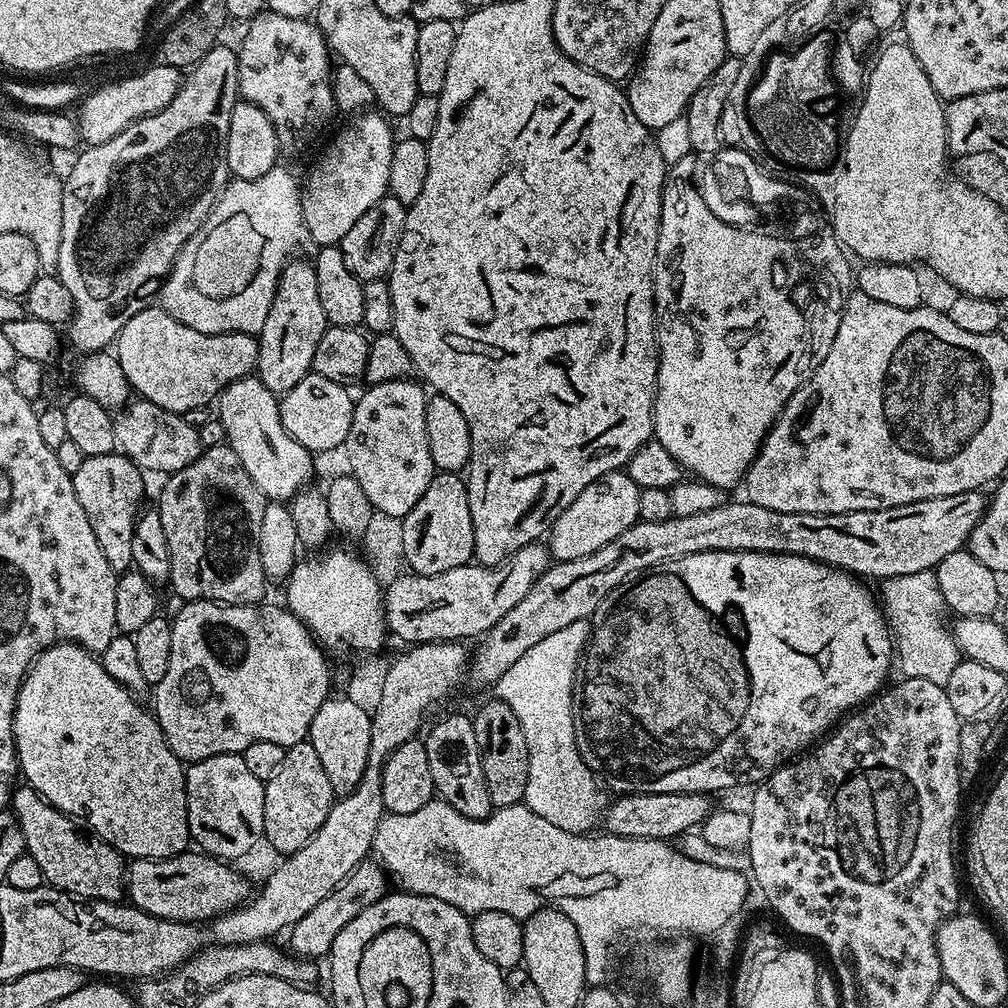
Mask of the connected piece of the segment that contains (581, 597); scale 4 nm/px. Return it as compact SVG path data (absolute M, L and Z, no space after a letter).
M977 490L974 492L967 492L966 494L950 494L942 498L926 498L918 502L910 502L906 506L898 506L897 508L887 508L886 510L870 510L869 512L847 512L846 514L826 514L819 516L818 514L782 514L782 510L766 510L766 506L758 506L757 504L750 504L743 499L719 504L714 510L704 510L702 514L690 514L689 516L674 516L669 520L662 522L646 522L640 520L634 526L630 526L626 530L622 530L622 534L618 534L618 538L614 538L614 542L606 542L606 546L602 546L602 550L594 550L594 554L586 554L586 558L574 558L573 560L561 560L553 563L547 568L543 574L538 578L538 582L534 582L534 586L530 588L530 594L526 594L526 598L522 598L522 602L518 602L518 606L514 606L514 610L510 610L510 614L506 614L506 618L499 620L489 632L484 633L480 644L470 656L470 680L476 684L488 684L494 686L498 682L498 678L502 678L502 674L506 674L506 670L510 670L510 666L514 666L514 662L518 662L518 658L522 658L522 654L526 654L526 650L530 650L530 646L535 646L536 643L542 642L542 638L546 638L546 634L554 634L557 630L563 630L566 626L570 626L570 622L578 622L579 620L588 620L596 612L596 608L606 598L608 592L613 592L616 587L624 580L629 580L631 576L638 576L645 572L648 568L656 568L660 564L665 564L671 560L677 560L683 556L690 554L698 554L699 552L777 552L778 554L790 554L791 556L809 556L812 560L817 560L819 564L830 564L833 568L843 568L845 572L855 574L860 578L868 578L864 576L880 576L879 578L887 578L890 576L901 576L902 574L918 574L919 572L926 572L935 569L936 565L942 562L942 558L946 558L946 554L954 554L961 551L967 545L970 534L978 526L978 522L984 516L984 512L988 509L989 497L983 496L983 491Z

